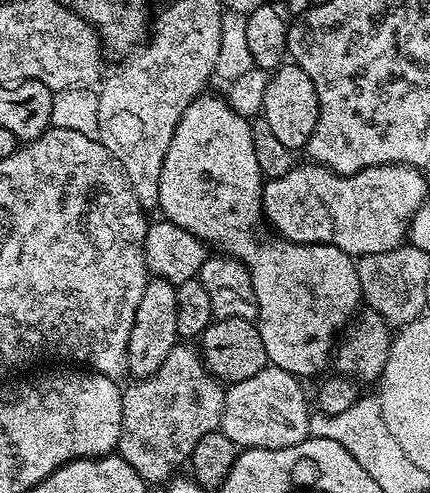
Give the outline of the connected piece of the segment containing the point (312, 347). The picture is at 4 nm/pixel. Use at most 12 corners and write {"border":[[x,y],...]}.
{"border":[[205,92],[158,210],[251,272],[269,363],[301,380],[362,306],[353,256],[264,238],[251,121]]}

